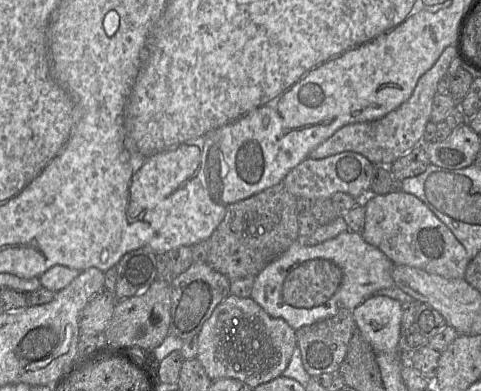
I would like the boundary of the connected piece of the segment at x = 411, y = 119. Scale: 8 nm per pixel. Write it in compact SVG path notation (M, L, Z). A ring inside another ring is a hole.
M447 46L435 64L420 77L411 96L399 107L381 118L351 123L339 128L331 137L313 149L308 158L322 159L340 152L353 151L362 154L374 166L390 166L396 159L423 142L438 82L446 74L449 64L456 56L461 57L458 47Z

